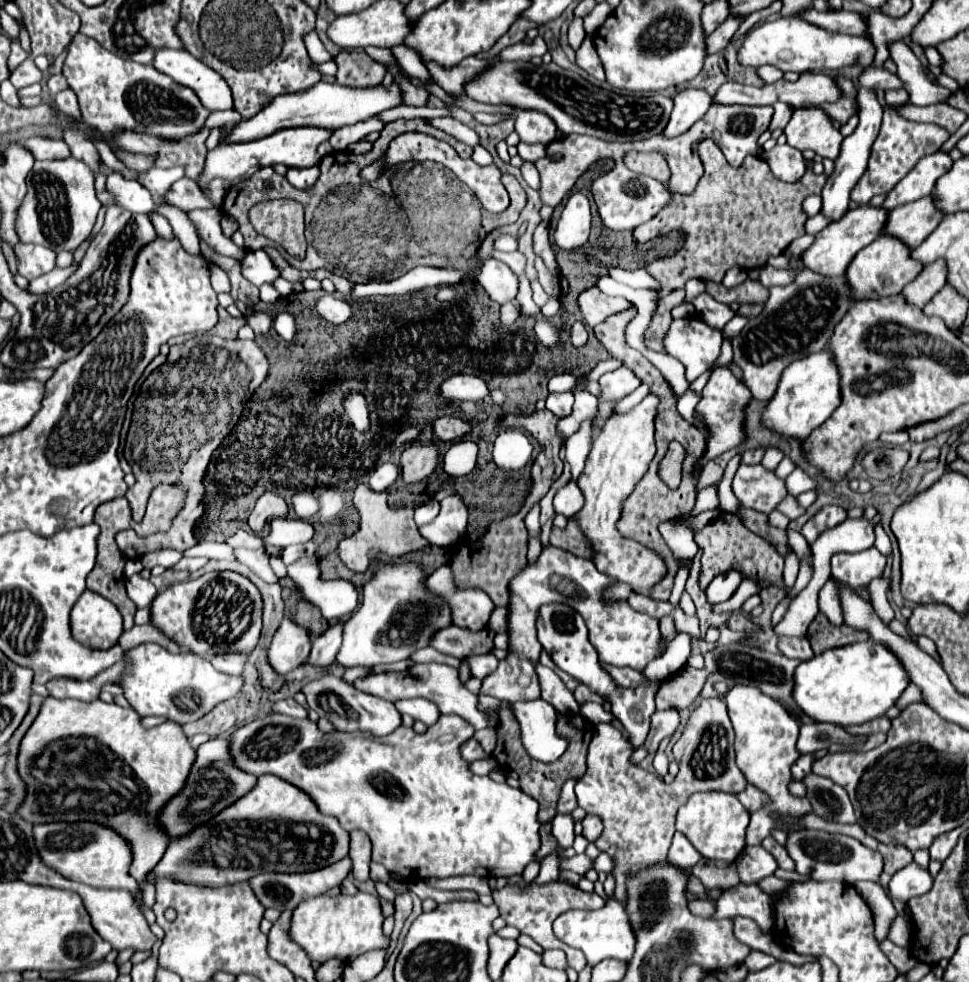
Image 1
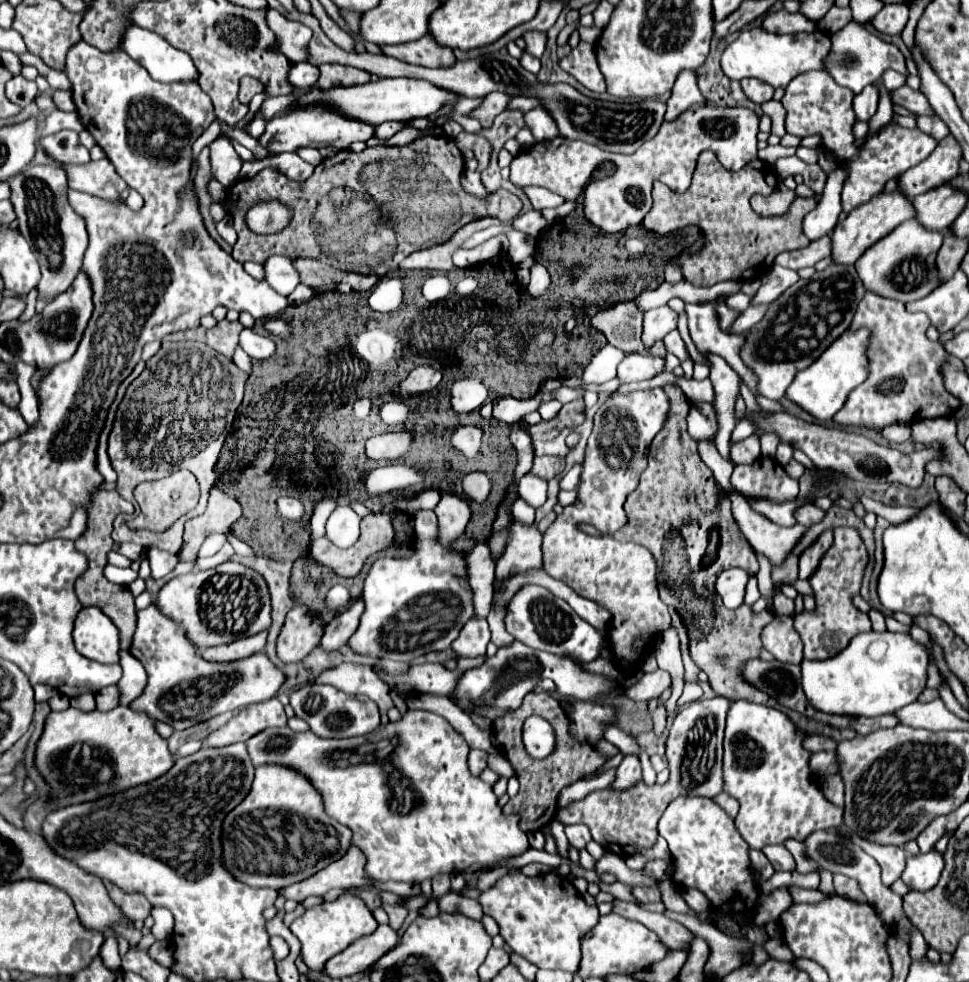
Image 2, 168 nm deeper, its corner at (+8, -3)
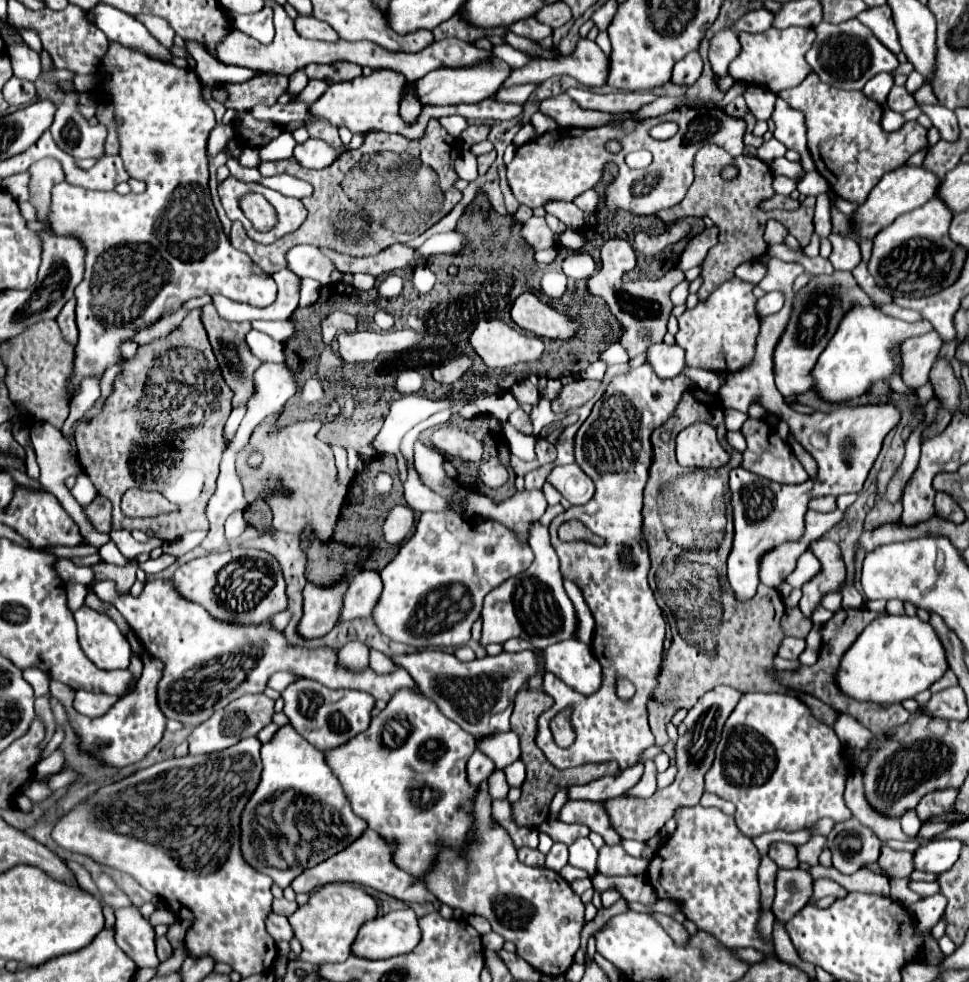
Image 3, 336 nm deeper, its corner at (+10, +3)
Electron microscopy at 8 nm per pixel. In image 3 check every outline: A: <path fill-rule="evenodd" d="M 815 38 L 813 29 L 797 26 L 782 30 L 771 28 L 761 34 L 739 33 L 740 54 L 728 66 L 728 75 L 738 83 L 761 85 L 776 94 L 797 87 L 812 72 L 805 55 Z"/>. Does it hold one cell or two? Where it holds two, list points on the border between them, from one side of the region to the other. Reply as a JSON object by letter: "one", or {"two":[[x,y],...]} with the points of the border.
{"A":"one"}

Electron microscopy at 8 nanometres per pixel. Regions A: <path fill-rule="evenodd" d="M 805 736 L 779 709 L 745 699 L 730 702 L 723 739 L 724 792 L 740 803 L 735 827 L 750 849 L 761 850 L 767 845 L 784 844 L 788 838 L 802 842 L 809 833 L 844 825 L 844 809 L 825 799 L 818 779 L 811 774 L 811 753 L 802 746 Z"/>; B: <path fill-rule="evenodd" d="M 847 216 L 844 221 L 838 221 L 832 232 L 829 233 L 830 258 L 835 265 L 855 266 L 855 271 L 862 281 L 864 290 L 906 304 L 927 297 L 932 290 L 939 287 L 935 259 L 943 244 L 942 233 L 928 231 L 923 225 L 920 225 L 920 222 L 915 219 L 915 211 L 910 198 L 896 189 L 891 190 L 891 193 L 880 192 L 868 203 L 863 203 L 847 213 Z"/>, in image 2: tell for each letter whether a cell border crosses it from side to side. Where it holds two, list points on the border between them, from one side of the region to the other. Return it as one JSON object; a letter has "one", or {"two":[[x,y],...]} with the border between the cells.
{"A":"one","B":{"two":[[914,218],[904,220],[876,240],[854,262],[855,265]]}}

